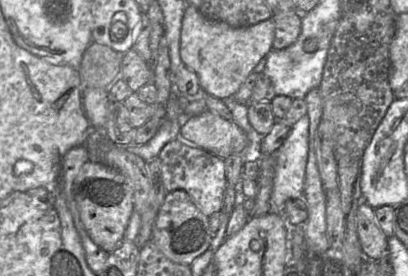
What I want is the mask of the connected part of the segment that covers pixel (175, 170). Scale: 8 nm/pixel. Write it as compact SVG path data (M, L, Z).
M180 137L169 141L160 151L161 178L167 192L181 189L187 192L200 210L210 216L220 212L227 186L224 159L194 145Z

